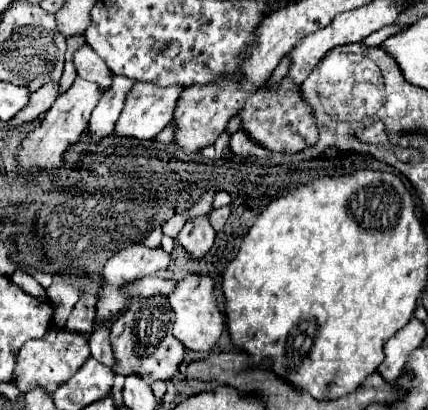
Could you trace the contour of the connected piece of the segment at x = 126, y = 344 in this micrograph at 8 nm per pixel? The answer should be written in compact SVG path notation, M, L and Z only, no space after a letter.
M136 299L128 305L128 309L112 323L110 343L114 349L116 363L112 365L112 371L116 375L128 375L136 373L144 377L146 381L168 381L178 371L182 359L184 359L184 345L176 341L176 337L170 333L172 323L164 323L164 335L158 339L158 299Z

